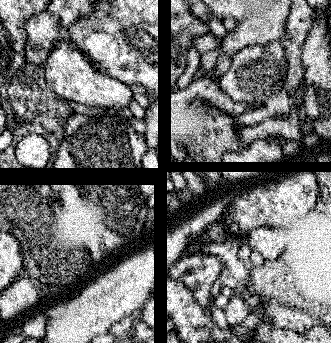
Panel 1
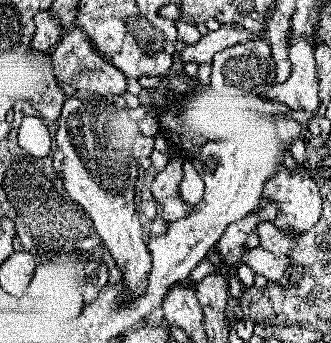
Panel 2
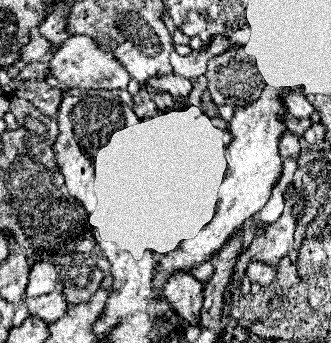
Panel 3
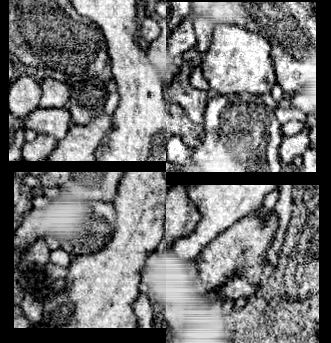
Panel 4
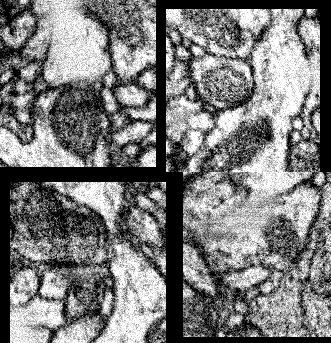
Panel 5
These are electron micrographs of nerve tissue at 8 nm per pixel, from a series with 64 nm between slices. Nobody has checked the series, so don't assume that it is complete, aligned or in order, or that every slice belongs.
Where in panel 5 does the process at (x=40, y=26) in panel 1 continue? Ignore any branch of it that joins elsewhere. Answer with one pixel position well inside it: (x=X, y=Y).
(x=15, y=34)

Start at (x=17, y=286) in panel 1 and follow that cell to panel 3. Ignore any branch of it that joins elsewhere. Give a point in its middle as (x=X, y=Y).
(x=10, y=280)

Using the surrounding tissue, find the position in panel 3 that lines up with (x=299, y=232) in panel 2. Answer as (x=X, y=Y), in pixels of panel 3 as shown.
(x=293, y=231)

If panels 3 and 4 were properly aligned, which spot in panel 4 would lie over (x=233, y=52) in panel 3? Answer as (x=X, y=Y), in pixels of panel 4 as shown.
(x=89, y=202)

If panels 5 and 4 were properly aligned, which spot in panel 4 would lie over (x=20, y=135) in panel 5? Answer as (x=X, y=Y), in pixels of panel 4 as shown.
(x=190, y=137)

